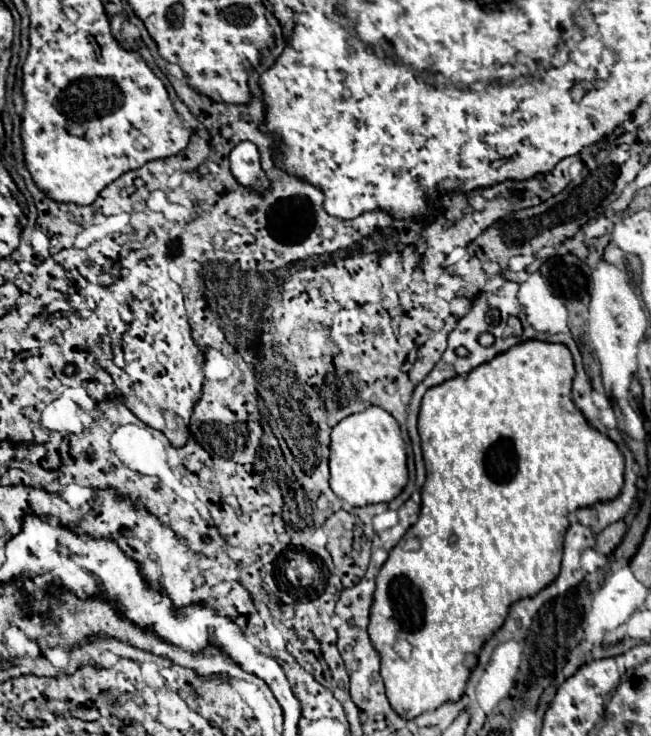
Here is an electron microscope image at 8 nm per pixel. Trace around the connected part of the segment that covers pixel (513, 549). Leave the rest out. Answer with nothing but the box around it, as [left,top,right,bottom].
[369,340,623,718]

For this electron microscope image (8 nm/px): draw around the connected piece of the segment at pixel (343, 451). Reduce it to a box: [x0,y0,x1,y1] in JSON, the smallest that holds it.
[329,406,407,506]

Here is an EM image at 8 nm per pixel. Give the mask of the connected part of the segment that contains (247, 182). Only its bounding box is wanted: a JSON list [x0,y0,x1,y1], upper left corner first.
[231,141,271,194]

